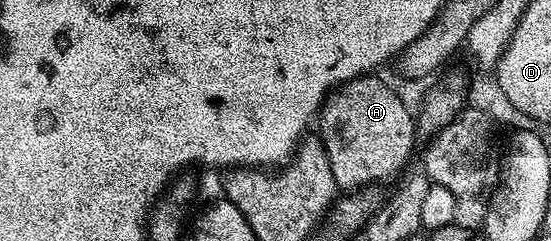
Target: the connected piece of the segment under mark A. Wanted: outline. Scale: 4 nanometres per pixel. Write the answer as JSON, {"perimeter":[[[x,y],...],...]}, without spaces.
{"perimeter":[[[363,75],[336,87],[317,116],[317,135],[329,157],[336,188],[347,193],[383,185],[410,161],[415,147],[416,116],[389,84],[375,78],[379,77]]]}

